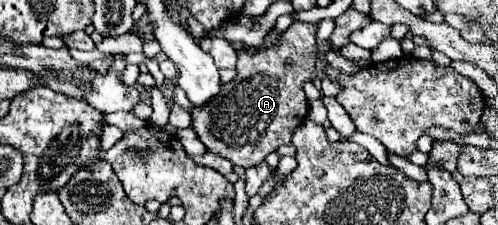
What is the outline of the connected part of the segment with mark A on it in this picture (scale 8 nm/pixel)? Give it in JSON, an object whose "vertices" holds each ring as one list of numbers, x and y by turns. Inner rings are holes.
{"vertices":[[295,22,291,24,283,34,281,42,263,50,249,50,243,48,237,52,237,76,221,84,221,92,211,98,205,106,193,106,193,130,199,136,199,140,205,144,205,148,217,156,223,156,231,160,237,166,249,168,265,160,269,152,273,152,281,144,291,144,293,128,299,126,307,118,309,102,303,92,303,82,315,78,315,32,317,24,307,22],[285,62,291,62,293,68,285,68]]}

